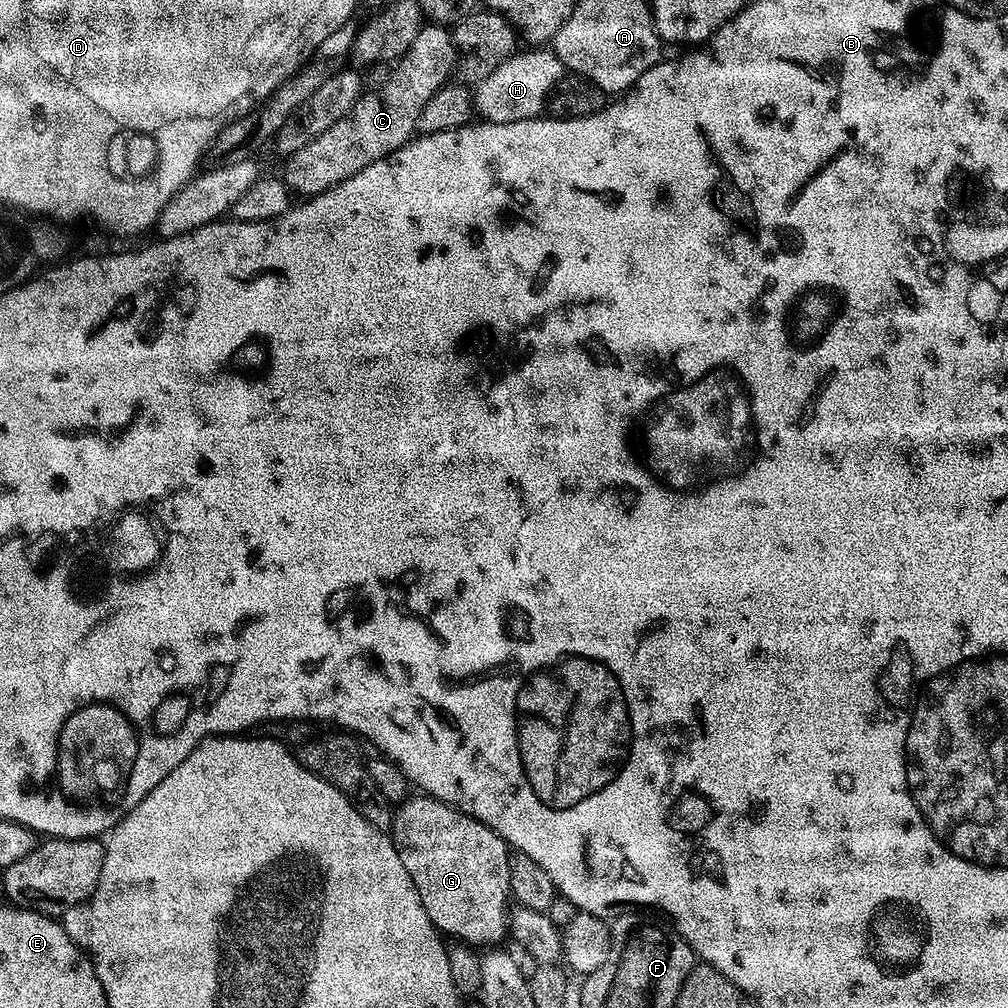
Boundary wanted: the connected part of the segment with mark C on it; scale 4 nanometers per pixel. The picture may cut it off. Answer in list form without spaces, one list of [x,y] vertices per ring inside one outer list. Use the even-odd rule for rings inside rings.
[[[428,22],[420,29],[417,40],[410,46],[409,50],[402,59],[393,67],[392,77],[385,82],[381,88],[376,88],[373,92],[365,91],[357,101],[354,102],[353,108],[344,117],[338,119],[334,125],[320,136],[313,138],[308,144],[298,149],[292,156],[287,157],[288,176],[286,183],[293,193],[301,192],[301,197],[311,198],[324,192],[328,188],[334,187],[338,182],[358,174],[370,162],[378,162],[383,156],[388,156],[394,150],[398,150],[409,140],[417,135],[416,123],[418,114],[422,114],[422,106],[434,98],[434,94],[439,88],[443,88],[449,83],[451,74],[457,67],[458,57],[456,46],[452,42],[452,33],[447,27],[441,26],[435,22]]]

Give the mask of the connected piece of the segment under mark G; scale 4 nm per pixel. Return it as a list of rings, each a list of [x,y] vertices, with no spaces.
[[[423,794],[413,795],[392,812],[390,835],[402,858],[402,866],[406,866],[406,874],[410,874],[422,898],[422,906],[426,906],[426,914],[436,931],[445,937],[453,936],[453,941],[469,946],[499,945],[496,943],[508,932],[510,911],[508,843],[498,834],[494,834],[490,826],[467,816],[459,808],[453,808],[451,804],[444,804],[441,800]]]

